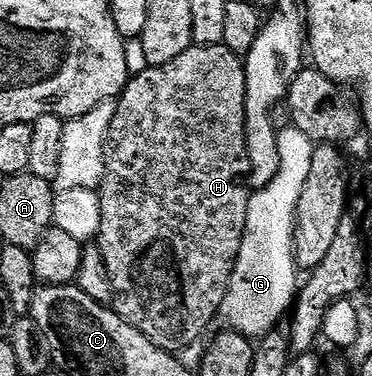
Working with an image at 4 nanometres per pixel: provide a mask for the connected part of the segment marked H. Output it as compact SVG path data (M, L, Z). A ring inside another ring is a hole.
M193 45L183 55L163 63L142 68L142 73L130 76L121 96L116 98L115 119L105 140L105 174L99 190L102 207L101 230L95 238L95 244L103 251L103 263L107 263L107 275L113 288L112 308L131 327L138 329L151 343L160 349L177 355L182 349L196 345L202 339L205 328L221 311L221 304L229 290L229 280L233 268L237 266L237 256L241 250L241 240L247 223L247 207L251 190L249 187L249 156L245 138L245 63L225 45Z

